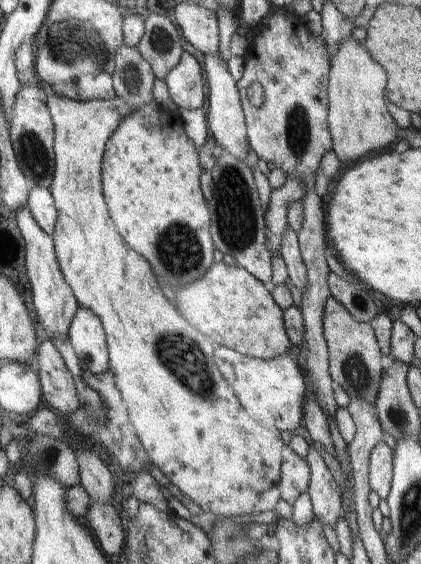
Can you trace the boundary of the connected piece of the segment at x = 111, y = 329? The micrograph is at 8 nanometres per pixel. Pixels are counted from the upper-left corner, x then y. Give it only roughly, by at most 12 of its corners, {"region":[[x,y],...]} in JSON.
{"region":[[48,92],[56,257],[152,464],[275,512],[281,432],[221,378],[102,191],[119,97]]}

